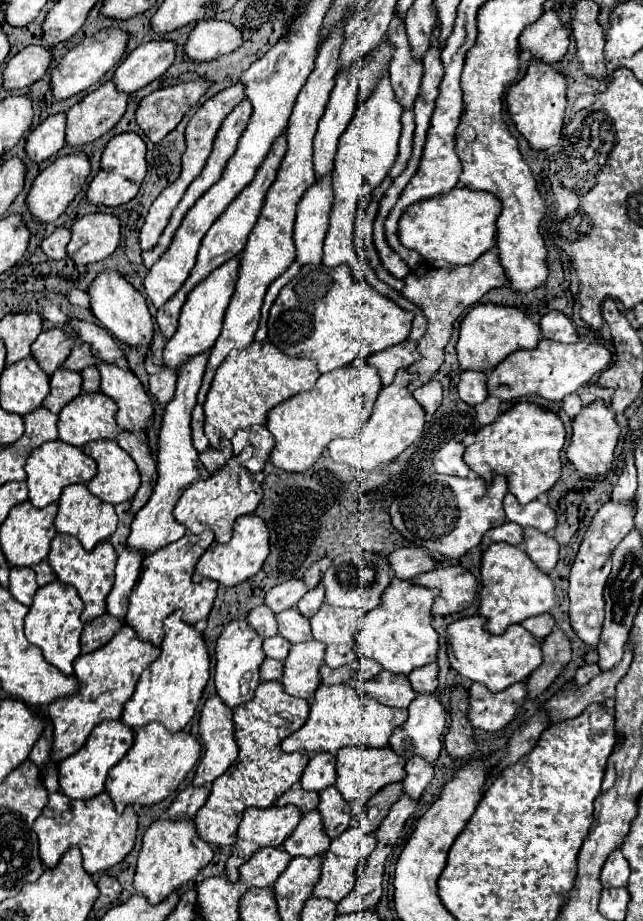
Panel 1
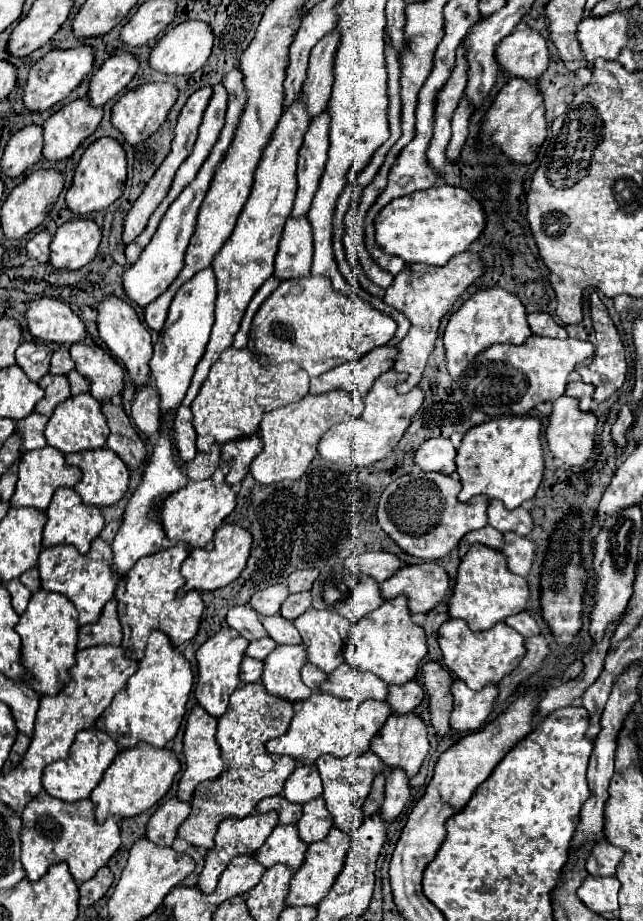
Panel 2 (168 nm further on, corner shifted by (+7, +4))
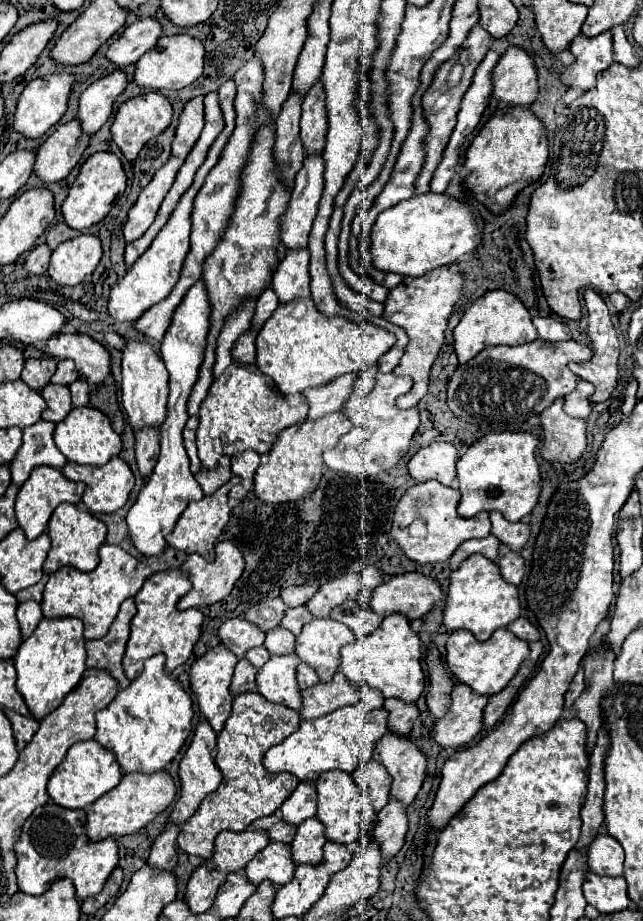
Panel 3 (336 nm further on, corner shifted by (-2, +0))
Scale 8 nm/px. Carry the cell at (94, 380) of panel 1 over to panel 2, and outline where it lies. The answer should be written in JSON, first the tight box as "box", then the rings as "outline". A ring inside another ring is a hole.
{"box":[68,369,90,395],"outline":[[[74,369],[68,373],[70,379],[70,387],[72,387],[72,395],[80,395],[80,393],[88,393],[90,391],[90,383]]]}

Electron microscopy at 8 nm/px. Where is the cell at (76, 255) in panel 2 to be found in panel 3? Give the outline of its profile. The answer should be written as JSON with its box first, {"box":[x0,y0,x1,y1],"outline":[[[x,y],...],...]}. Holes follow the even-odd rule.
{"box":[47,235,101,285],"outline":[[[79,235],[61,243],[53,251],[47,273],[59,285],[79,285],[95,271],[101,253],[101,241],[97,235]]]}

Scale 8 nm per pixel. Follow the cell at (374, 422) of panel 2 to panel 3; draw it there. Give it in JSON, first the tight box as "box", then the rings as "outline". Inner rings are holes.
{"box":[323,373,419,475],"outline":[[[377,373],[375,387],[369,395],[351,395],[343,405],[343,413],[351,419],[353,429],[339,439],[335,449],[323,453],[323,463],[333,471],[343,471],[351,475],[375,475],[379,471],[391,469],[407,453],[411,437],[419,427],[417,407],[399,409],[395,405],[397,395],[407,393],[411,387],[411,377]]]}

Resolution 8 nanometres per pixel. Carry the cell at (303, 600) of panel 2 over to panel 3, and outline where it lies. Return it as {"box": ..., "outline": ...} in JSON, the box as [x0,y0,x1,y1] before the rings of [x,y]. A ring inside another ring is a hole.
{"box":[279,605,313,635],"outline":[[[301,605],[301,607],[295,607],[295,609],[287,609],[285,611],[285,617],[281,619],[279,625],[283,625],[283,629],[291,631],[293,635],[299,635],[301,629],[303,629],[303,625],[309,623],[311,619],[313,619],[311,613]]]}

